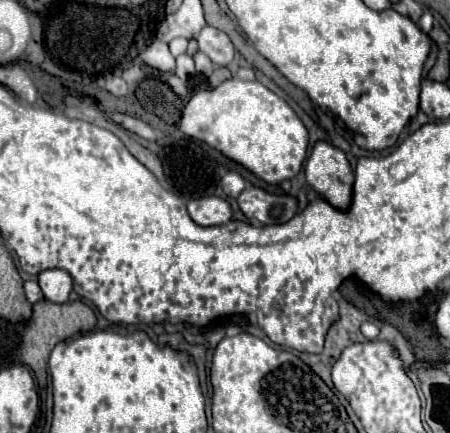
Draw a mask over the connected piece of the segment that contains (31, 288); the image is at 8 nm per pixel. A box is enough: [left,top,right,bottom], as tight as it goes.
[25,280,43,304]

